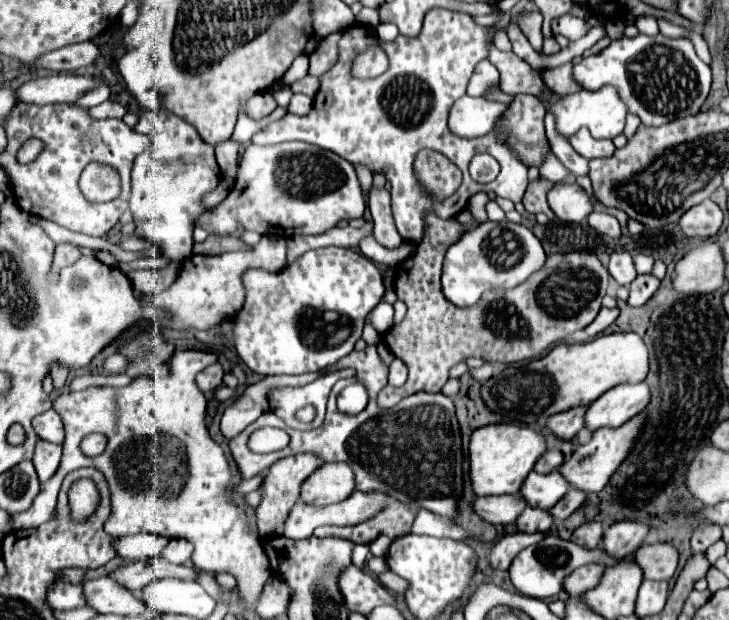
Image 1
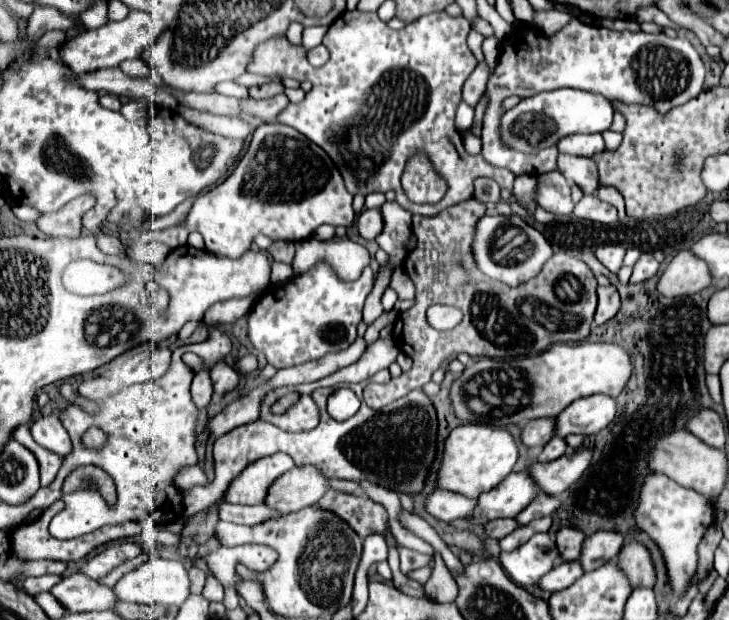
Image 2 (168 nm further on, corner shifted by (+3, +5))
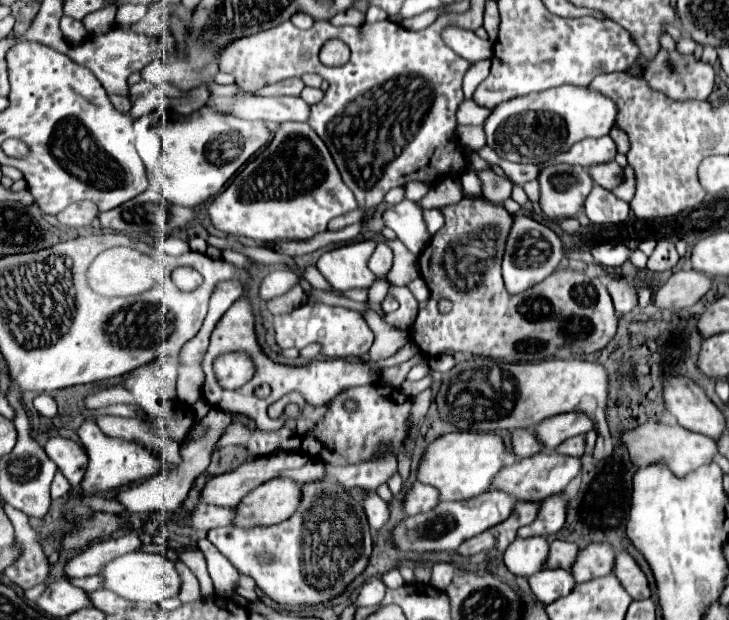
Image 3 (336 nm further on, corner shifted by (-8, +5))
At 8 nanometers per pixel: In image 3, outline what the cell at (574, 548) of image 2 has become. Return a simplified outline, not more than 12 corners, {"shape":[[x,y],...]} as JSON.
{"shape":[[566,540],[550,544],[548,568],[572,568],[578,544]]}

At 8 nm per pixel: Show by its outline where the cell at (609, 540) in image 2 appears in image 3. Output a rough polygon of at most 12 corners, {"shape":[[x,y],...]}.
{"shape":[[594,542],[580,550],[572,574],[586,582],[610,574],[616,550]]}

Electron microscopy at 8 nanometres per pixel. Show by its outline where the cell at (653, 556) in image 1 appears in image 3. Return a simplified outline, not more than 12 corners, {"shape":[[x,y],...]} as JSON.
{"shape":[[630,552],[616,556],[614,574],[634,600],[652,596],[650,584]]}

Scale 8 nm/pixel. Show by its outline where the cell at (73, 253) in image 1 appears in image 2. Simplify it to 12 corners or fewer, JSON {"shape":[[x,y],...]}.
{"shape":[[93,196],[41,214],[37,228],[47,236],[77,238],[81,216],[91,210]]}

